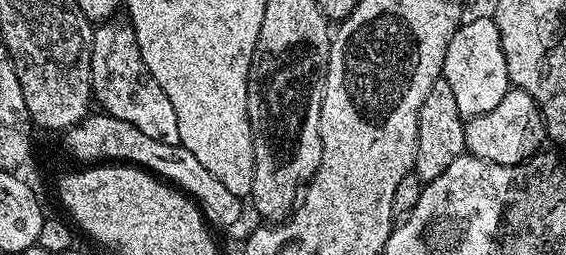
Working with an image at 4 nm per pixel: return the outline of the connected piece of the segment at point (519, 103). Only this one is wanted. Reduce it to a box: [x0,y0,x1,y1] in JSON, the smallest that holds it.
[465,87,547,165]

